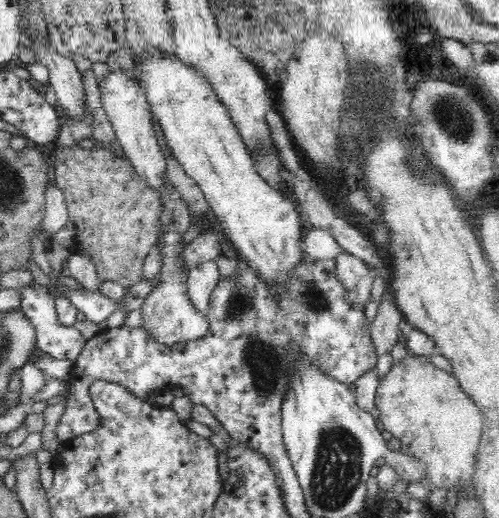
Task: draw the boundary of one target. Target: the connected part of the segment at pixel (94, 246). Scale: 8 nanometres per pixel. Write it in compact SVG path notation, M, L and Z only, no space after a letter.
M78 145L56 148L52 159L55 162L54 181L64 190L69 219L76 228L71 252L90 258L101 282L113 281L125 288L136 285L141 281L143 263L159 238L160 217L165 205L158 188L150 186L148 180L140 177L127 156L120 157L104 146L96 145L92 149L82 149Z

